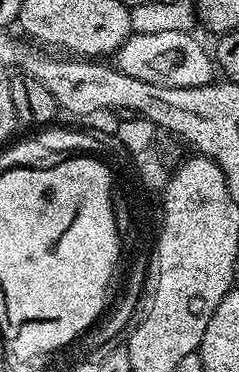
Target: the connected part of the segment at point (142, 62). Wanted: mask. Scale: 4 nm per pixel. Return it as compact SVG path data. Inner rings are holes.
M150 31L149 33L133 32L131 37L122 43L122 47L114 54L115 68L122 70L133 79L142 79L142 83L158 83L158 87L196 87L211 84L216 69L211 54L203 45L194 39L189 32Z

